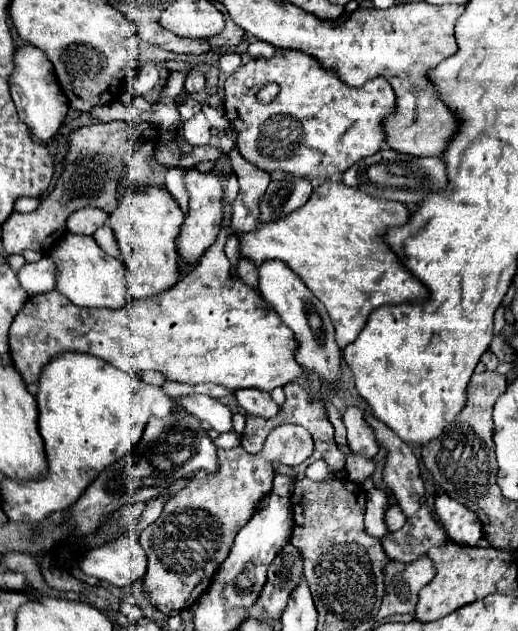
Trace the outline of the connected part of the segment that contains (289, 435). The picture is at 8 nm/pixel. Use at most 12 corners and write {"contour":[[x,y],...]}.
{"contour":[[277,425],[255,455],[217,449],[141,531],[143,589],[189,609],[271,493],[313,439]]}

